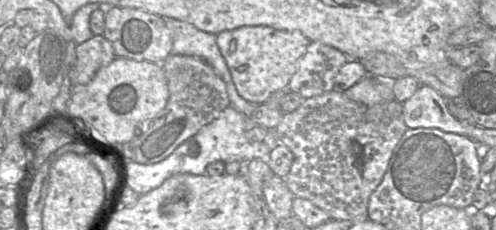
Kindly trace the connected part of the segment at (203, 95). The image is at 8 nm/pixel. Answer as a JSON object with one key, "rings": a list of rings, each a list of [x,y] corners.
{"rings":[[[170,54],[160,64],[167,79],[168,102],[141,136],[120,146],[120,153],[126,160],[140,164],[154,164],[164,160],[179,145],[194,136],[230,106],[226,84],[204,60],[198,57]]]}

